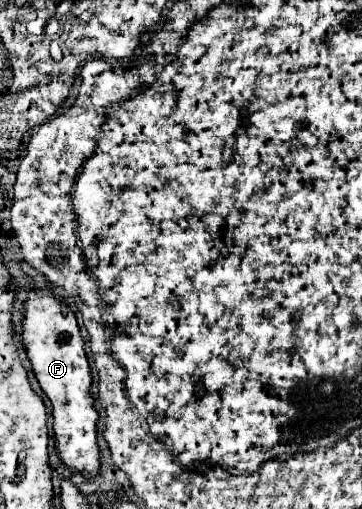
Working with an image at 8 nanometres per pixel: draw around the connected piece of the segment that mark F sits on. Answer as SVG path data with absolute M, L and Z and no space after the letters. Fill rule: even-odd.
M47 291L27 293L27 303L25 303L25 321L23 321L23 341L27 345L27 355L33 363L35 377L43 389L43 393L49 397L53 405L53 431L55 431L55 453L61 457L61 463L67 465L71 471L79 471L87 481L99 475L99 445L97 445L97 421L99 413L93 403L91 395L91 369L87 363L87 355L83 349L83 339L77 327L75 313L65 311L59 299L53 299Z

